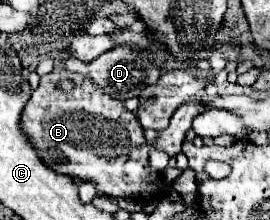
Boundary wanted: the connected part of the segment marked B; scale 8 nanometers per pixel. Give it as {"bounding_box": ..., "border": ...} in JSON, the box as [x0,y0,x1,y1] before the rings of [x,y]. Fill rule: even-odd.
{"bounding_box":[20,58,170,204],"border":[[[56,58],[54,62],[56,62],[54,72],[40,78],[40,86],[32,92],[30,100],[26,102],[20,122],[20,126],[24,126],[24,134],[32,138],[32,146],[36,146],[40,160],[50,170],[56,170],[56,174],[68,174],[72,180],[94,182],[100,192],[116,198],[134,198],[136,202],[142,204],[164,198],[170,186],[148,164],[148,144],[140,128],[140,122],[136,120],[136,114],[128,112],[120,100],[114,100],[106,96],[102,90],[98,90],[88,78],[74,72],[64,72],[62,70],[64,60]],[[64,78],[74,82],[74,88],[70,92],[64,92],[60,88],[60,80]]]}

